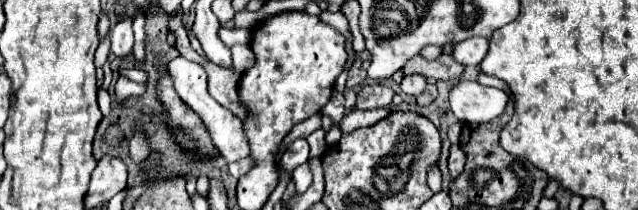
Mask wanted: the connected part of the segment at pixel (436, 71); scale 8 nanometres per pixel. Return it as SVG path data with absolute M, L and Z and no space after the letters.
M414 56L404 66L404 74L412 74L412 72L414 74L422 74L426 78L434 78L434 80L454 80L454 78L462 76L464 66L454 62L452 56L440 56L434 62L424 60L422 56Z

